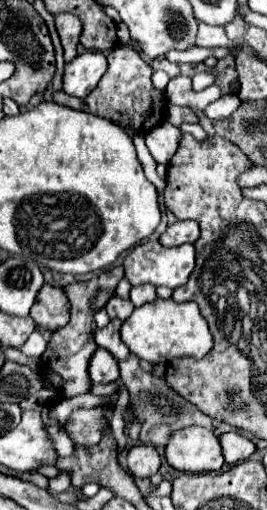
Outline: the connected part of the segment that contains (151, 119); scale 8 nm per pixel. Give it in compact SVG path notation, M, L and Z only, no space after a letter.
M117 45L109 55L107 55L107 73L99 81L99 85L85 97L69 97L65 91L55 91L53 101L59 105L67 105L71 109L81 109L99 117L105 117L113 123L119 123L121 127L137 133L145 133L159 125L165 119L165 107L167 107L167 97L165 91L159 91L151 83L153 69L141 59L139 51L135 51L129 45Z

